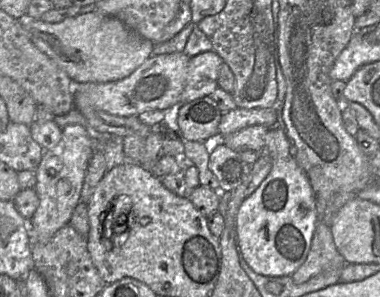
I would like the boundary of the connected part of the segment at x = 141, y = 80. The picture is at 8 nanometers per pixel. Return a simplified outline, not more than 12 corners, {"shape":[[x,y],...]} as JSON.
{"shape":[[150,56],[113,82],[74,83],[74,108],[138,116],[180,102],[190,61]]}

